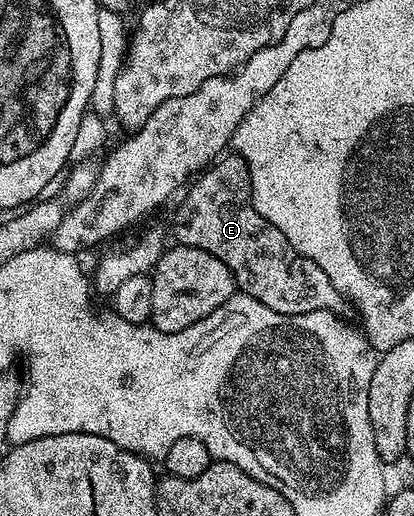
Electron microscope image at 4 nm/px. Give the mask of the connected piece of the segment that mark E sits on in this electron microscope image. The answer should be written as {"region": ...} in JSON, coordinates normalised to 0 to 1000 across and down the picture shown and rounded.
{"region":[[[541,298],[507,318],[449,370],[452,380],[423,409],[420,469],[514,490],[514,498],[563,529],[568,554],[585,570],[691,610],[787,601],[829,607],[843,595],[841,581],[809,558],[804,545],[785,537],[785,521],[754,502],[717,492],[688,452],[621,413],[606,388],[606,331],[585,300]]]}

